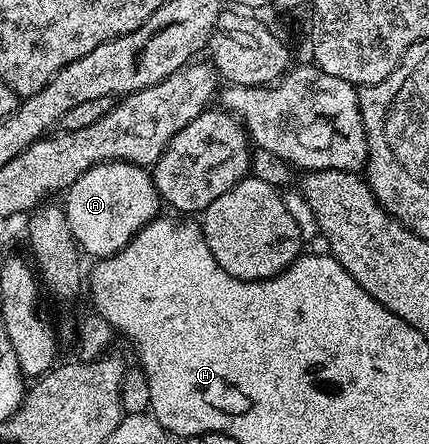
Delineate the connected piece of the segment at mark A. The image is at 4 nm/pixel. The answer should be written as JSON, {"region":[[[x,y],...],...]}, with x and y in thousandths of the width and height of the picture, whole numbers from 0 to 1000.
{"region":[[[238,367],[179,399],[170,417],[152,432],[152,473],[161,516],[170,525],[186,568],[196,577],[214,574],[214,586],[249,583],[256,574],[270,574],[277,565],[310,543],[310,534],[343,502],[354,502],[373,482],[375,450],[361,412],[352,405],[352,385],[338,376],[322,376],[317,367]]]}

